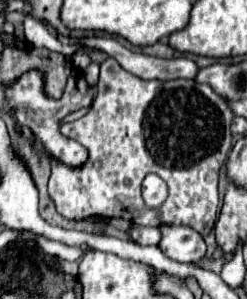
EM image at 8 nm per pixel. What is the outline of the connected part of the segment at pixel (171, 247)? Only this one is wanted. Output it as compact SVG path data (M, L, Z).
M164 225L160 227L160 231L162 231L160 249L170 259L182 263L196 263L206 255L206 243L192 227Z

